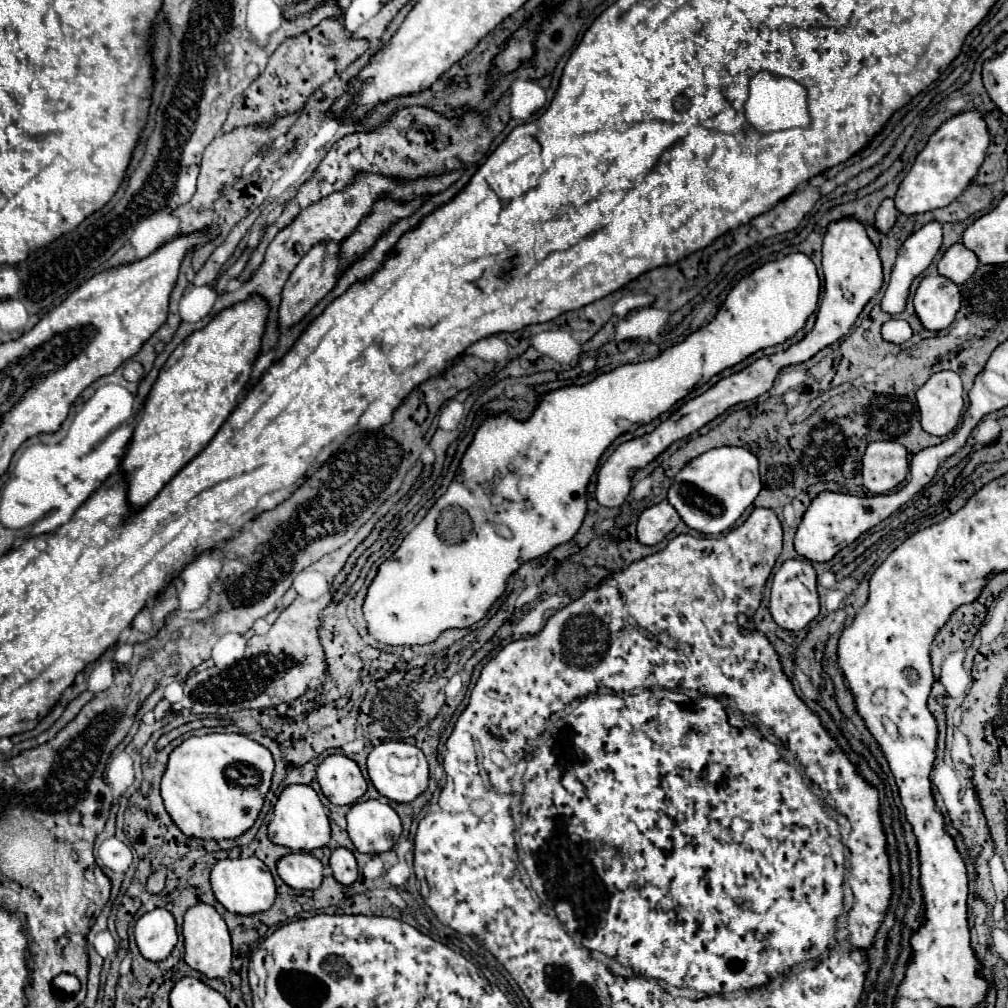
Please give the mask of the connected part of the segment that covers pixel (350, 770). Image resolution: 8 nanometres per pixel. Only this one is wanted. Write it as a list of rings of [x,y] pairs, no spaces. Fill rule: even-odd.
[[[333,754],[317,768],[317,780],[323,794],[337,806],[355,804],[367,790],[367,782],[355,760]]]

